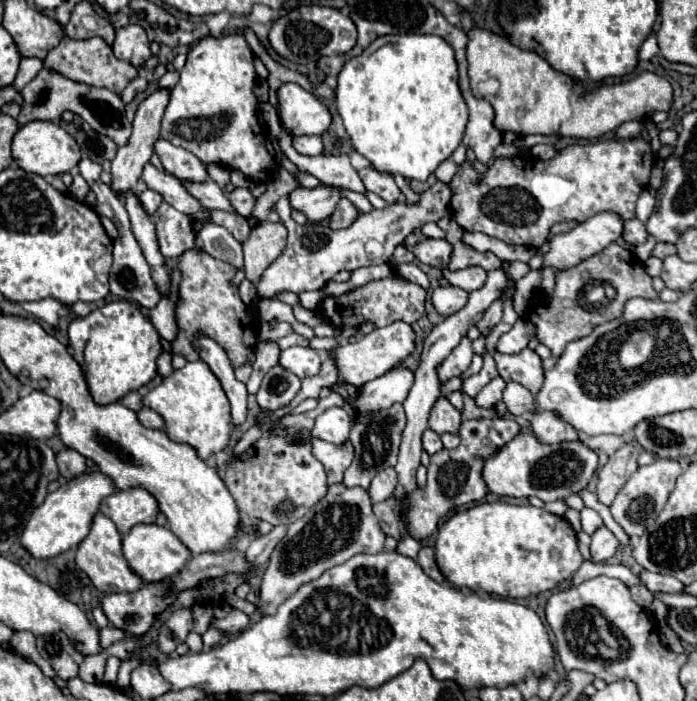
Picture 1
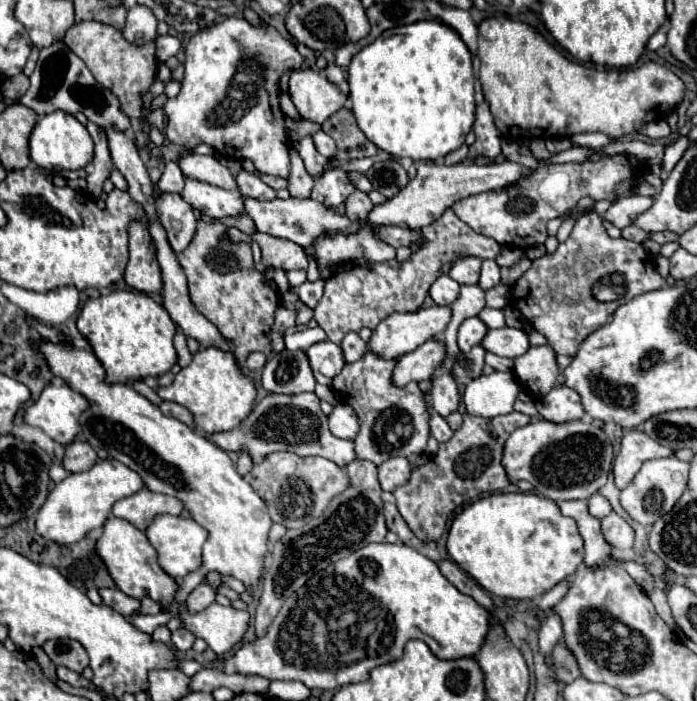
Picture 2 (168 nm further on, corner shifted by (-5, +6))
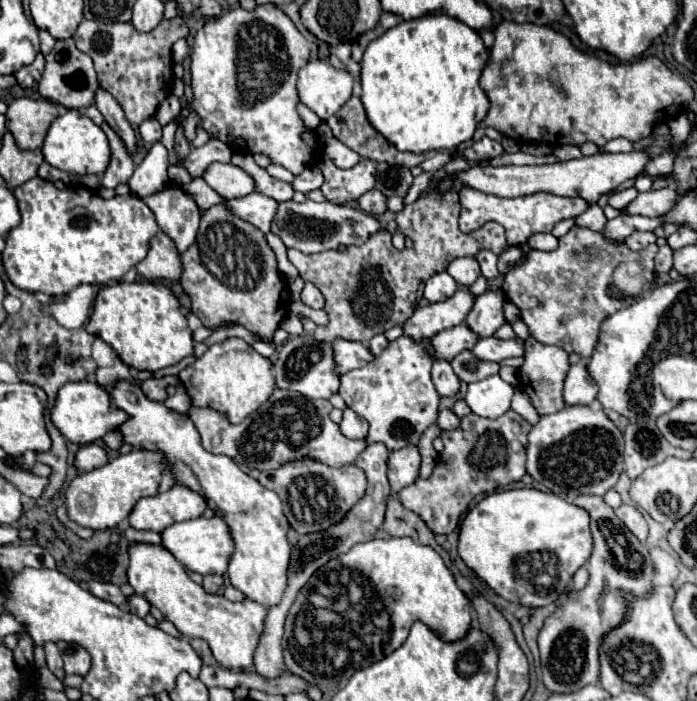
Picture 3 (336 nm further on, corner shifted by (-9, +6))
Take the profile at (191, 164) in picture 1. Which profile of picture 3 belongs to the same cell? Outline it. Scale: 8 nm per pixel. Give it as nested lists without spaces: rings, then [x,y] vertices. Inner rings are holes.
[[[214,162],[202,176],[206,184],[216,190],[222,198],[238,198],[256,190],[254,180],[234,164]]]

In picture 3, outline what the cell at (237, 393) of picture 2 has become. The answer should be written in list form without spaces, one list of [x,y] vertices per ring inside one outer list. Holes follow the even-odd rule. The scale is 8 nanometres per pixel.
[[[228,338],[220,344],[214,344],[198,358],[192,366],[184,368],[178,378],[186,386],[188,396],[194,406],[212,408],[228,418],[232,424],[240,424],[248,414],[258,410],[274,392],[274,374],[272,362],[258,352],[254,352],[244,340]]]

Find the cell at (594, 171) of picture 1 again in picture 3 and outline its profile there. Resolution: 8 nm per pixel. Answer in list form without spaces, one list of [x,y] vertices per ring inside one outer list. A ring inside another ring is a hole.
[[[462,188],[460,190],[460,230],[468,234],[484,226],[484,222],[498,222],[506,230],[508,244],[522,246],[528,242],[532,234],[552,232],[552,228],[560,220],[574,218],[582,214],[586,208],[588,208],[588,202],[584,204],[584,200],[580,198],[562,198],[548,192],[536,192],[522,198],[498,198],[498,196],[490,196],[472,188]]]

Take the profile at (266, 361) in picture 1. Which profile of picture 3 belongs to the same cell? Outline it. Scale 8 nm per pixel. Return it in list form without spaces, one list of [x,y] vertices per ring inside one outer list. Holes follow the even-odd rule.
[[[306,282],[304,290],[302,290],[302,302],[306,306],[314,308],[314,310],[322,310],[324,308],[324,296],[312,282]]]

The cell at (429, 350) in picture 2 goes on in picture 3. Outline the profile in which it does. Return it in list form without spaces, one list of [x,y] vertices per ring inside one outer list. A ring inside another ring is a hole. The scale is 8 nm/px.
[[[460,324],[460,326],[438,332],[434,338],[428,340],[428,344],[434,350],[434,360],[450,362],[462,350],[470,350],[476,344],[476,340],[478,336],[466,324]]]

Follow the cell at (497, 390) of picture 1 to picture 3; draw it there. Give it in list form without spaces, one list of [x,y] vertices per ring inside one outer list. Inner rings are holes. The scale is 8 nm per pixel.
[[[494,374],[468,384],[468,394],[464,400],[474,414],[484,418],[500,418],[510,410],[512,396],[514,386],[504,382],[498,374]]]

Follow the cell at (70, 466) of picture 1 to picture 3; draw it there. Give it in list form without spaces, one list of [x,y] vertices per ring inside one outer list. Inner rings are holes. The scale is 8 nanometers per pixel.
[[[84,444],[80,446],[80,450],[76,452],[76,458],[74,458],[74,466],[78,472],[88,472],[88,470],[94,470],[94,468],[100,468],[108,462],[108,456],[106,456],[106,450],[100,446],[100,444]]]

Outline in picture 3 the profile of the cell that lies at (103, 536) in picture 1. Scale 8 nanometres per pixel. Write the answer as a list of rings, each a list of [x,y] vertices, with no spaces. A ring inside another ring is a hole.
[[[134,542],[128,548],[130,566],[128,582],[136,594],[144,596],[152,606],[156,606],[166,620],[170,620],[186,638],[202,638],[208,642],[214,658],[226,668],[248,668],[252,666],[252,656],[262,634],[262,624],[266,608],[252,602],[228,602],[224,596],[206,594],[204,588],[190,580],[182,564],[158,544]]]

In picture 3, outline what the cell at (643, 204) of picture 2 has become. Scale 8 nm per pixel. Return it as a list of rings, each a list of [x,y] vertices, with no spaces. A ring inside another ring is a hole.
[[[672,188],[650,190],[644,194],[638,194],[636,200],[632,200],[622,212],[624,214],[638,214],[638,216],[662,216],[674,206],[676,196],[678,194]]]

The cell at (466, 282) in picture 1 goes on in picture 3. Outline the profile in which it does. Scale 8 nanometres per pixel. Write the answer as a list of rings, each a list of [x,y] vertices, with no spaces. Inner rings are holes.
[[[456,258],[448,266],[448,274],[460,286],[470,286],[480,276],[480,264],[476,262],[476,258]]]

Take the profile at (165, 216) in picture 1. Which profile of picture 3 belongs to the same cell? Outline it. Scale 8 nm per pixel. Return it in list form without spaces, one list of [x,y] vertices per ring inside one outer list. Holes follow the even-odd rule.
[[[166,186],[148,198],[142,198],[156,214],[156,222],[164,234],[176,242],[180,254],[194,242],[200,222],[200,210],[196,202],[176,186]]]

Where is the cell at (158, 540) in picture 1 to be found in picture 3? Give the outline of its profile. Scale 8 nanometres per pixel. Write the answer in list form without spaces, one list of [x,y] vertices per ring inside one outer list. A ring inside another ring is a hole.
[[[212,516],[212,518],[194,518],[194,520],[184,520],[184,522],[174,522],[168,526],[162,534],[162,546],[168,548],[174,558],[186,568],[186,572],[200,572],[200,574],[224,574],[228,568],[228,558],[232,554],[232,538],[228,532],[228,526],[224,524],[222,518]]]

